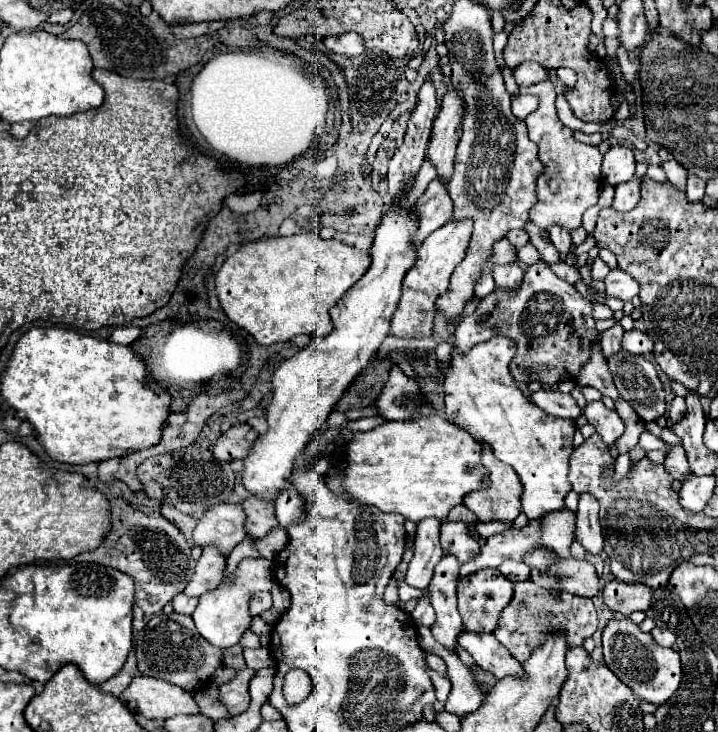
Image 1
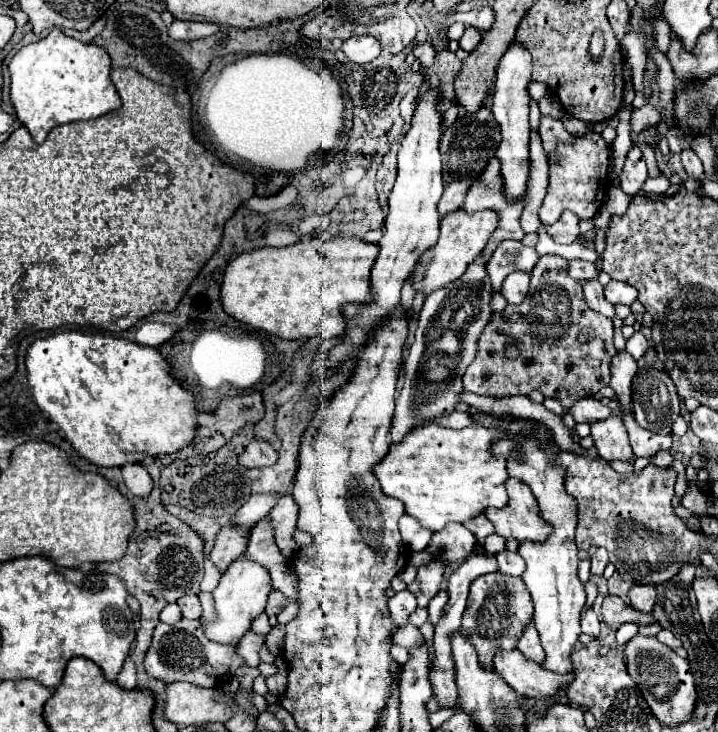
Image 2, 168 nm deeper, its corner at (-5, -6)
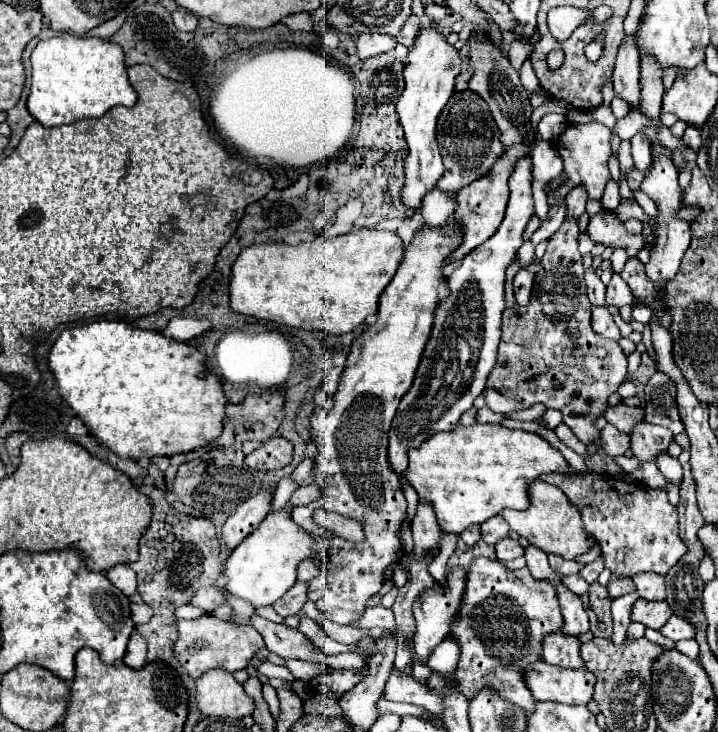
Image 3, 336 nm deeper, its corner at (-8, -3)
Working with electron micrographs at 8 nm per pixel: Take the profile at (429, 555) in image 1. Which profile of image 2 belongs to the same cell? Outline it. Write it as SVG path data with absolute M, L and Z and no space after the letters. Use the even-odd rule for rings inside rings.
M401 590L393 598L389 598L389 612L397 626L405 626L415 608L417 608L417 600L411 590Z

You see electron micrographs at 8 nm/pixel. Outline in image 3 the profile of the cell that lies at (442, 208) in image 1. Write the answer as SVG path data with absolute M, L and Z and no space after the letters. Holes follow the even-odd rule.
M470 89L456 91L442 109L436 123L436 141L444 159L444 175L440 177L438 187L446 193L456 193L470 185L470 181L476 181L476 177L482 177L482 173L494 165L498 153L506 151L502 145L498 145L498 127L490 117L488 105Z

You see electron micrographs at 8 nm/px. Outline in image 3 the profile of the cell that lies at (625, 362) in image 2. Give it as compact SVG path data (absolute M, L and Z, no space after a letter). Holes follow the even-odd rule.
M642 423L632 433L632 451L642 461L654 461L660 453L668 449L672 441L674 441L674 435L670 433L670 429Z

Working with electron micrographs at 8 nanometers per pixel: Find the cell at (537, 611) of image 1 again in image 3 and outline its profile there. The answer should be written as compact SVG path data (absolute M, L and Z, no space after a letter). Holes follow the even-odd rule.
M560 631L546 637L546 641L542 643L542 657L546 663L558 667L570 667L570 669L584 667L584 661L580 657L580 641Z

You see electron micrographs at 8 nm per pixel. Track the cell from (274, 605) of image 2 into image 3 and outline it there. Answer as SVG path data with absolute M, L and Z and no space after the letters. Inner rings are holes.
M296 581L296 585L294 585L290 591L286 591L286 595L282 595L282 597L274 603L276 613L282 615L282 617L298 615L300 609L302 609L302 605L308 601L306 593L308 593L308 583Z

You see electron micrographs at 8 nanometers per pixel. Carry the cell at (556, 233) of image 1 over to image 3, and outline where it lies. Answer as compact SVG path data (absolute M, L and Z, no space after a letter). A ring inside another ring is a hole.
M576 185L568 197L566 197L566 205L568 205L568 215L576 215L580 217L584 213L584 205L588 201L588 193L584 185Z

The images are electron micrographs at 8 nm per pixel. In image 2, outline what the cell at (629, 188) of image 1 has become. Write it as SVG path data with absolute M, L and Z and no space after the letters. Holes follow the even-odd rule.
M633 146L627 154L625 166L621 170L621 178L619 178L619 186L625 194L629 196L637 196L643 190L643 184L647 180L647 166L645 166L645 158L639 150L639 146Z

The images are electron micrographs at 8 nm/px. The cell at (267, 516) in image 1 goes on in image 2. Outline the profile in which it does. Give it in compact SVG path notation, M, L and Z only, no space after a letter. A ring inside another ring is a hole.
M285 494L277 500L277 504L267 514L267 520L271 522L275 542L285 558L291 558L297 550L297 544L293 540L295 534L295 520L297 520L297 504L291 494Z

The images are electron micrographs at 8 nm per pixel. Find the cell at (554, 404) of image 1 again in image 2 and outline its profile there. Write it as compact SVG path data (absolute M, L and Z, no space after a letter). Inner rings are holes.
M581 398L567 412L575 418L575 422L587 422L587 424L593 424L595 420L603 420L613 414L609 406L603 406L595 398Z

